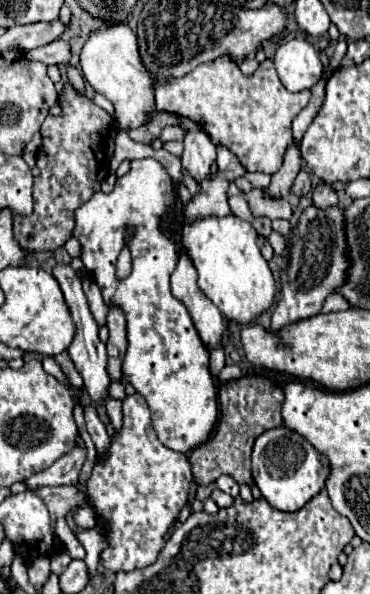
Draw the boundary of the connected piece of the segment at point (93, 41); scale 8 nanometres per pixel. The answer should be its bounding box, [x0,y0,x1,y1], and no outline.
[80,24,156,130]

